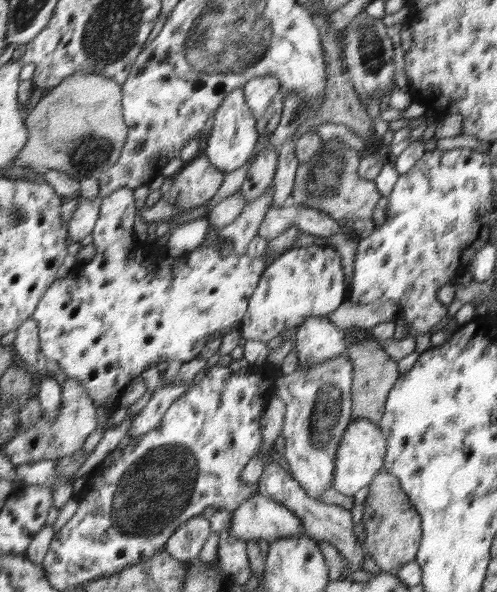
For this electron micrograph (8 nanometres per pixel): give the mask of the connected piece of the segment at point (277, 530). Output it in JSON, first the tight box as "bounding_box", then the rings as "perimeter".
{"bounding_box":[230,493,306,543],"perimeter":[[[259,493],[245,501],[237,511],[233,511],[230,531],[232,537],[245,542],[253,539],[263,539],[268,543],[275,542],[286,536],[306,534],[303,521],[291,509],[287,509],[279,502]]]}

